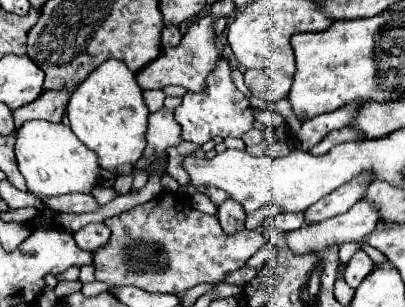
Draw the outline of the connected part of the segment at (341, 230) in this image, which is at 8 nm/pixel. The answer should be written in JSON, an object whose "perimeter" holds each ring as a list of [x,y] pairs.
{"perimeter":[[[361,200],[345,214],[285,234],[285,240],[291,252],[311,252],[311,250],[317,252],[325,246],[365,238],[369,232],[373,232],[377,220],[379,210],[375,208],[375,204]]]}

